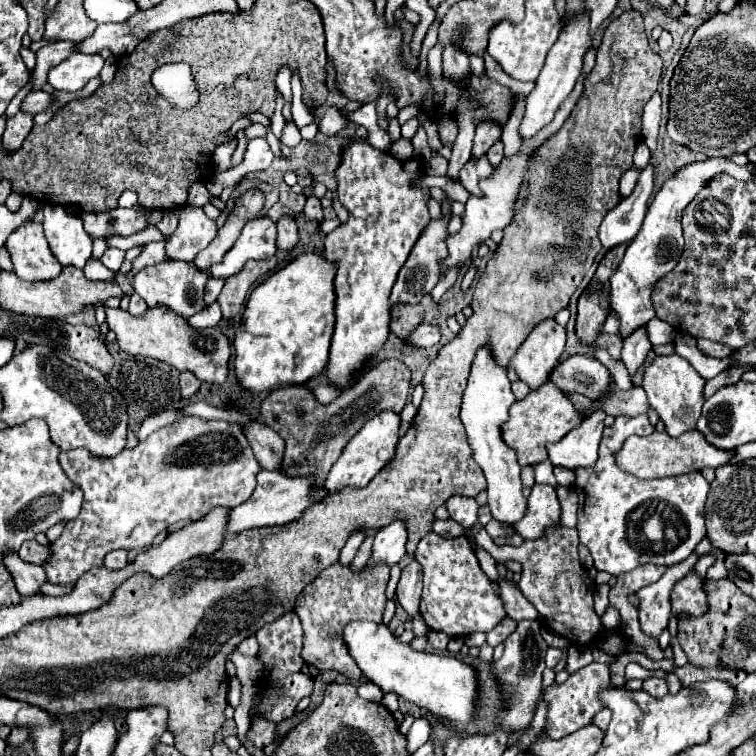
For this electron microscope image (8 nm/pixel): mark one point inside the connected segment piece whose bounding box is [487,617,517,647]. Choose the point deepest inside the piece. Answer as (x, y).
(501, 631)

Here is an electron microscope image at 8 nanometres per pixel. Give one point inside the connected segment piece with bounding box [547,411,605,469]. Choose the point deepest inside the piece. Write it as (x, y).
(578, 448)

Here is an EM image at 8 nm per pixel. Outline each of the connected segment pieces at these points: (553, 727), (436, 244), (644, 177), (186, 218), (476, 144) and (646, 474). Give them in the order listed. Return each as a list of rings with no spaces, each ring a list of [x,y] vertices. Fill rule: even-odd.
[[[591,663],[587,667],[581,667],[575,671],[567,681],[559,686],[555,683],[543,689],[543,701],[547,703],[547,717],[545,717],[545,733],[549,739],[563,739],[577,729],[591,725],[593,717],[603,709],[603,703],[599,703],[599,691],[603,687],[611,685],[611,669],[605,663]]]
[[[445,197],[443,203],[441,203],[441,219],[431,219],[427,223],[427,229],[421,231],[419,239],[415,241],[415,247],[411,249],[411,255],[407,257],[407,263],[401,267],[399,275],[397,275],[397,281],[391,289],[391,305],[415,305],[415,303],[421,303],[421,299],[425,295],[431,293],[431,289],[437,285],[439,281],[439,259],[443,259],[443,255],[447,255],[447,245],[443,243],[443,239],[447,239],[447,225],[449,225],[449,219],[451,219],[451,199]]]
[[[649,165],[641,171],[635,191],[629,199],[621,201],[619,207],[613,207],[599,229],[599,239],[605,249],[611,249],[619,243],[629,243],[641,229],[641,223],[647,213],[647,199],[653,193],[653,167]]]
[[[199,207],[179,209],[179,227],[165,243],[165,253],[173,261],[193,261],[195,255],[213,241],[217,235],[217,225]]]
[[[485,121],[475,129],[475,139],[473,139],[473,149],[471,149],[471,159],[479,159],[481,155],[487,153],[487,149],[499,141],[501,137],[501,127],[493,121]]]
[[[655,431],[647,437],[635,437],[631,435],[619,453],[615,453],[615,461],[621,469],[629,471],[631,475],[639,479],[659,479],[659,477],[673,477],[683,475],[691,471],[701,471],[705,467],[717,469],[719,465],[729,463],[733,451],[721,451],[705,441],[705,437],[699,431],[687,431],[679,437],[669,437],[665,431]]]

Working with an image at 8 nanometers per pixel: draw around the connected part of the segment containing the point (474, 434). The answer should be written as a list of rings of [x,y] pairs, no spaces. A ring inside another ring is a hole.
[[[481,347],[473,369],[469,377],[469,385],[463,395],[463,405],[461,405],[461,421],[465,425],[469,445],[473,449],[473,457],[483,469],[483,475],[487,479],[487,495],[489,495],[489,509],[493,519],[499,523],[505,523],[513,527],[523,515],[527,513],[527,499],[521,493],[521,479],[519,471],[521,465],[517,463],[517,455],[511,447],[505,445],[501,437],[501,425],[507,421],[507,411],[515,403],[515,395],[511,393],[511,383],[507,379],[507,369],[499,367],[491,359],[491,351],[487,347]]]

